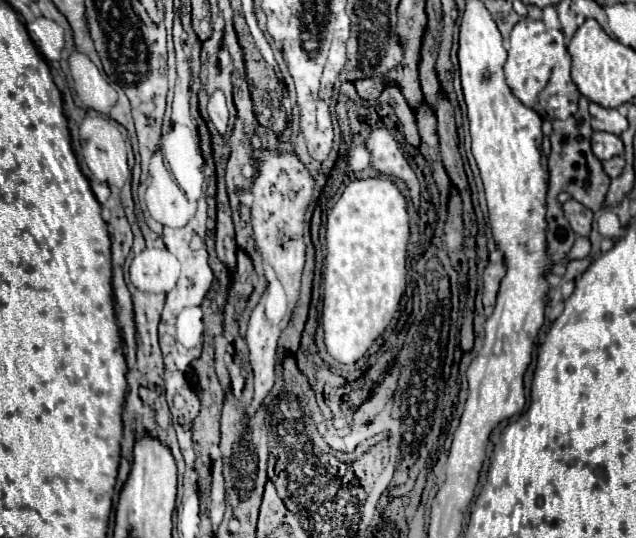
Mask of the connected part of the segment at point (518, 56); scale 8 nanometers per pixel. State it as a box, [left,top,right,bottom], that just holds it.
[504,19,580,121]

